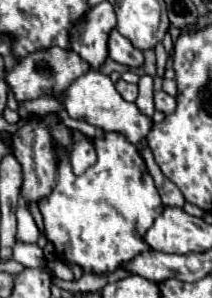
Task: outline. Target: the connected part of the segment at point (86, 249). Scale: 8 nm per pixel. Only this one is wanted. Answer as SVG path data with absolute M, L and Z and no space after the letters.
M105 132L103 138L91 138L91 142L97 150L97 162L81 176L75 176L69 164L69 150L65 150L57 164L57 186L49 196L39 200L39 210L43 216L45 236L55 246L55 254L61 260L65 260L69 266L83 268L85 274L93 272L99 276L107 276L121 268L123 262L131 262L137 254L151 252L151 246L145 242L145 234L155 218L161 216L165 206L135 144L131 144L119 132Z

